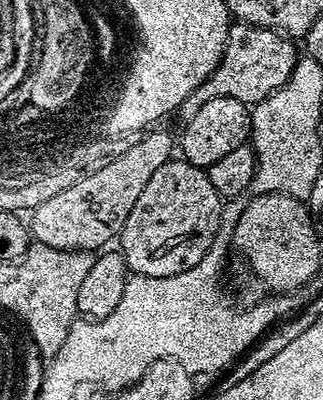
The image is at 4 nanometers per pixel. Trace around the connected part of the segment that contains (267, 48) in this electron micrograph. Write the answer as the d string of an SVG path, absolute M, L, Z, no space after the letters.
M233 22L229 25L227 42L223 46L223 58L219 58L219 66L202 82L195 86L187 98L183 98L179 109L182 121L195 118L199 106L211 102L211 98L235 98L235 102L243 102L246 106L258 104L263 98L267 98L283 82L291 76L291 70L295 70L299 59L297 48L290 37L273 28L260 28L254 24L242 24Z

